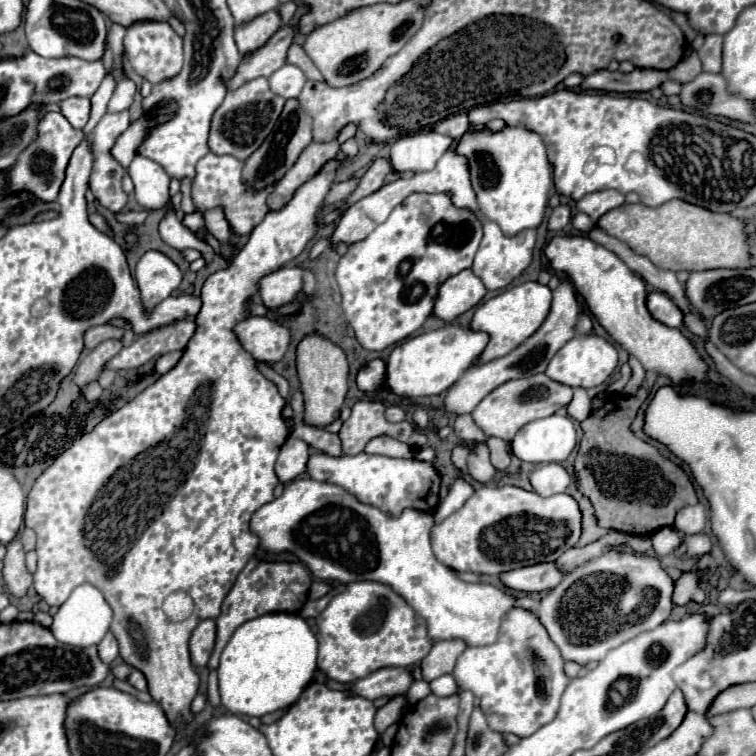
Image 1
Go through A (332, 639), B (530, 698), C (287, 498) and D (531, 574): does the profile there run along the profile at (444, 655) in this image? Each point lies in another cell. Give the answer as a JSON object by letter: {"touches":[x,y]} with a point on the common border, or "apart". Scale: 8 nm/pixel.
{"A":{"touches":[426,654]},"B":{"touches":[456,660]},"C":{"touches":[453,639]},"D":"apart"}

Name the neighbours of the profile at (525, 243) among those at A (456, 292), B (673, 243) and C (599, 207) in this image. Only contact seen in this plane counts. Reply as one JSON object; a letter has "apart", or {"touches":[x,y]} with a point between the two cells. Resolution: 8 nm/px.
{"A":{"touches":[480,279]},"B":"apart","C":"apart"}

